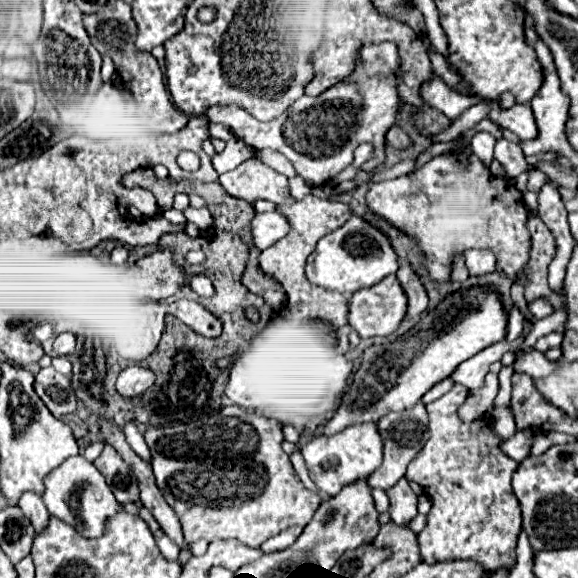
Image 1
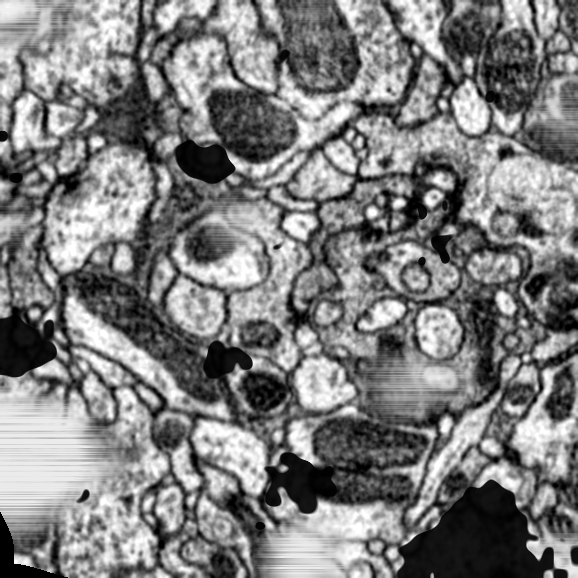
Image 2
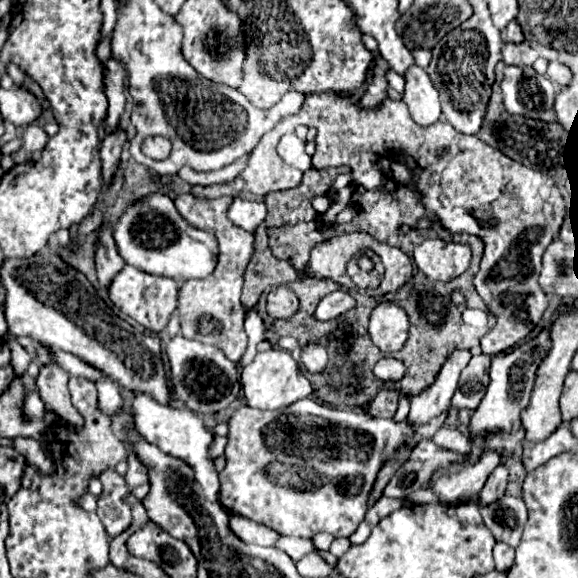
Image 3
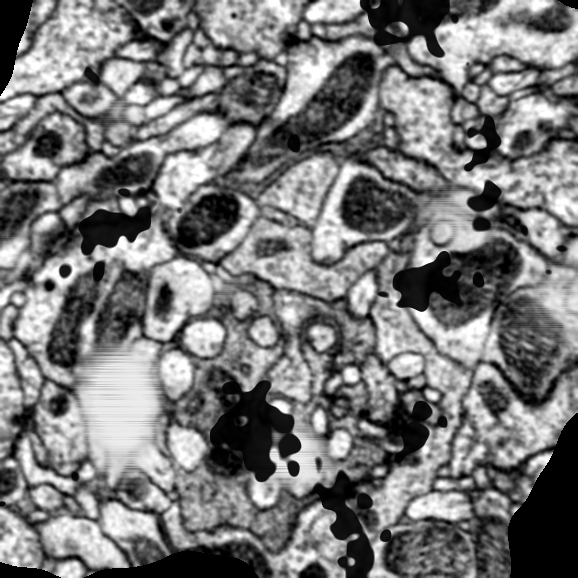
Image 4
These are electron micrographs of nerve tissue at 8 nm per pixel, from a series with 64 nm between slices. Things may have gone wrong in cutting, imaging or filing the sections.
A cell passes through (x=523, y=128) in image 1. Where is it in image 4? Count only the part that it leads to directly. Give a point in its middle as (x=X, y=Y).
(x=517, y=134)

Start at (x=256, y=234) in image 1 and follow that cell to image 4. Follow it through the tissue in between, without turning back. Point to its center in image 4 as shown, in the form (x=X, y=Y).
(x=360, y=296)

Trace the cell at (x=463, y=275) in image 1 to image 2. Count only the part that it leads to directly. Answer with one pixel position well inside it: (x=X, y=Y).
(x=123, y=263)

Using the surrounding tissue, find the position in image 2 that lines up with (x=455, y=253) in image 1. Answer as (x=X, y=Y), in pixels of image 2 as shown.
(x=122, y=253)

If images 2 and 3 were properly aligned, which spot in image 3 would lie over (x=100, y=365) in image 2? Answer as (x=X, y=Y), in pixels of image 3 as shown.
(x=51, y=355)

